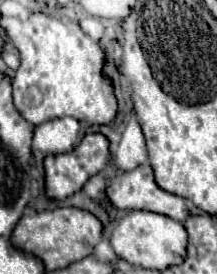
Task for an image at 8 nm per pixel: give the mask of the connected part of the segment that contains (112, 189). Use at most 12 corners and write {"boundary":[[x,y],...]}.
{"boundary":[[149,165],[107,179],[117,209],[153,211],[181,223],[185,199],[163,191]]}

